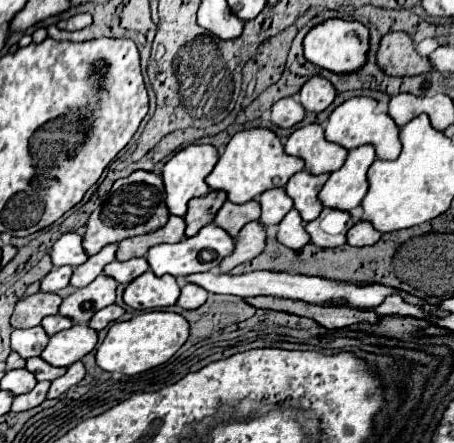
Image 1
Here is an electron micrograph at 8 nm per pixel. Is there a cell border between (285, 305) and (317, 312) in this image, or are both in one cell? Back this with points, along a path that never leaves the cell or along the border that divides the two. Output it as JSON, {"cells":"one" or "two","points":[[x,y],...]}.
{"cells":"one","points":[[301,308]]}

